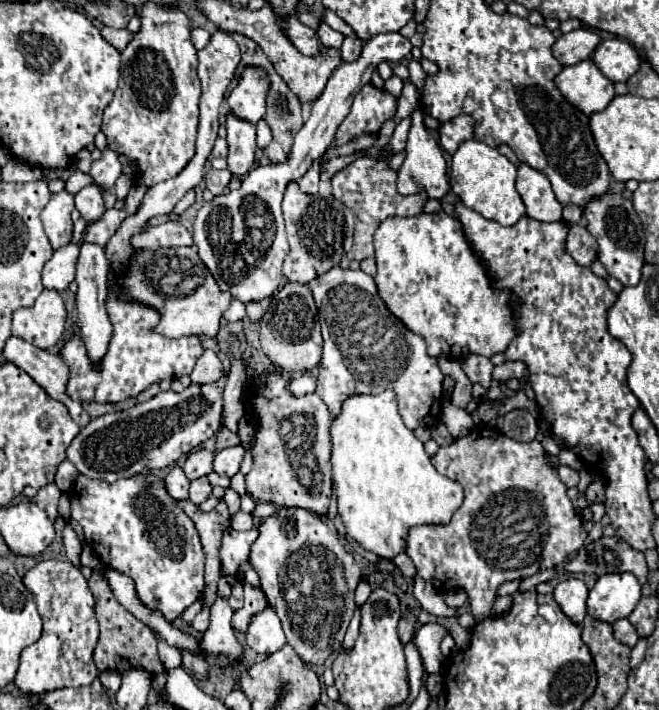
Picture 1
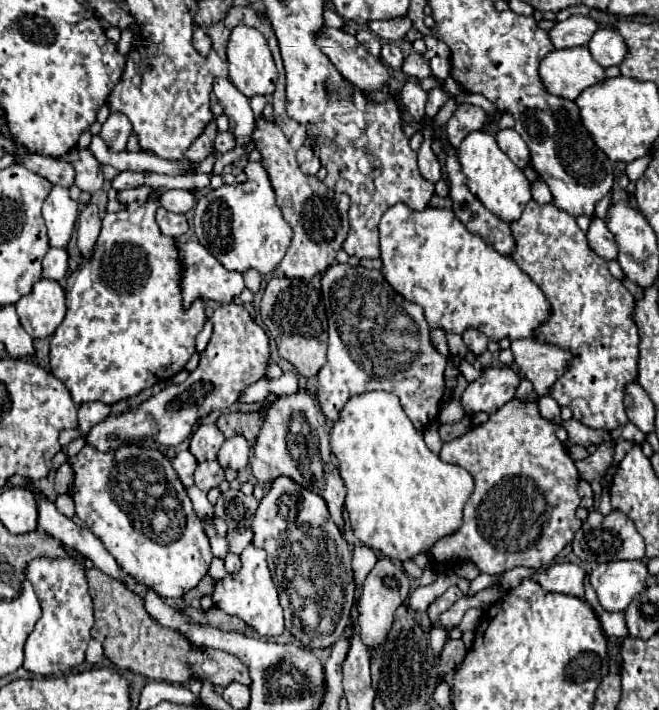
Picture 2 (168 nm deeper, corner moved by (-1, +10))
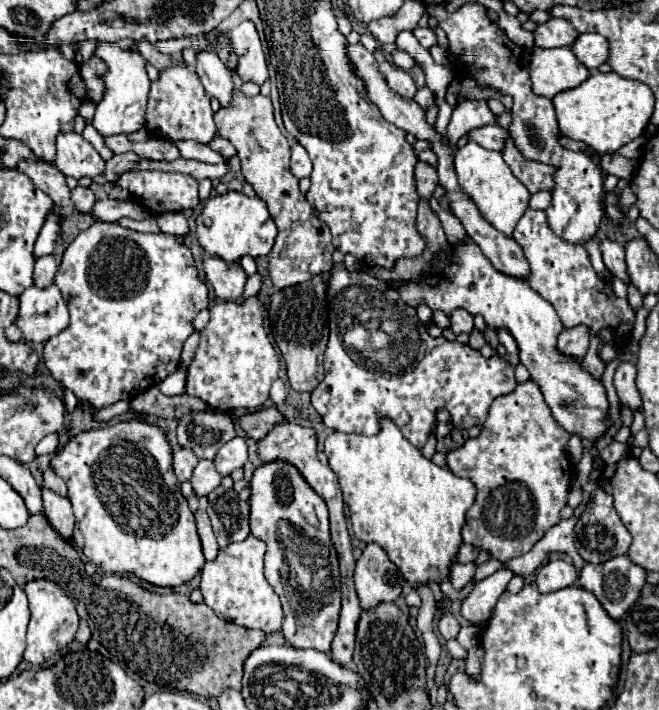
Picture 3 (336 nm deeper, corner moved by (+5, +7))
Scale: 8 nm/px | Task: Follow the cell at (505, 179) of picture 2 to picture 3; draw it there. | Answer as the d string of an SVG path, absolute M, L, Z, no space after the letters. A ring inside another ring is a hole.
M467 142L463 148L455 152L455 172L457 172L457 182L461 184L461 190L477 204L479 214L499 232L503 232L505 236L511 236L519 218L529 206L531 194L513 176L503 156L499 152L481 148L477 142Z

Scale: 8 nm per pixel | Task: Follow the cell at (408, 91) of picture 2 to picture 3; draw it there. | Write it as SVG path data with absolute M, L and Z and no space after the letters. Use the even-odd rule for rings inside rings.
M375 50L375 60L377 60L377 64L379 64L381 76L385 78L387 86L389 86L393 92L401 94L403 98L413 98L413 96L415 96L415 92L417 92L415 82L413 82L413 78L411 78L405 70L397 68L381 50Z

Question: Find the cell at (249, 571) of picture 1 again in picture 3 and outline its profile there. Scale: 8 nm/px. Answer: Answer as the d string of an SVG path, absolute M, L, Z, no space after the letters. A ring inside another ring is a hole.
M249 534L243 542L233 542L225 548L219 548L215 560L207 560L201 570L203 602L223 620L233 624L263 630L267 634L281 630L283 612L281 602L271 584L263 574L263 556L267 552L267 544L253 534Z

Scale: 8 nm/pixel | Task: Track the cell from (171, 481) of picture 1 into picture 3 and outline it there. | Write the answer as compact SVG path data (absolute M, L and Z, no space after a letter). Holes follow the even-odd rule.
M181 448L179 452L175 452L173 470L175 470L179 482L185 482L191 478L191 472L193 472L197 462L199 462L199 458L195 456L195 452L191 448Z

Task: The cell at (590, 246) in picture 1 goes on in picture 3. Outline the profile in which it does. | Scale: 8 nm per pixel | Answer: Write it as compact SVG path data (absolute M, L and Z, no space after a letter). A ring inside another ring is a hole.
M603 240L601 242L601 252L603 252L603 260L607 270L615 276L621 278L625 284L629 284L629 274L625 268L625 250L623 246L619 246L613 240Z

